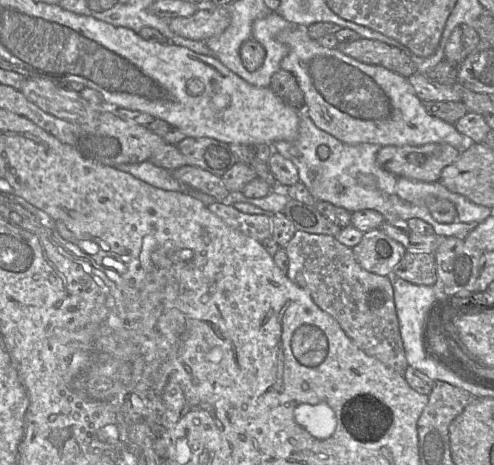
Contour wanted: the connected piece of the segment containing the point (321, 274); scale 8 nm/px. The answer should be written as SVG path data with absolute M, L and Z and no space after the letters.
M296 230L292 239L286 244L285 250L289 259L287 277L306 290L314 303L340 324L359 349L403 375L408 362L394 302L392 276L381 276L364 270L356 261L352 248L340 243L335 236L331 235Z

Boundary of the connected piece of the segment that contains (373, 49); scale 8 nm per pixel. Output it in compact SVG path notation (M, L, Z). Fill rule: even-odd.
M361 38L354 42L339 43L336 48L359 62L382 66L405 78L418 72L417 66L408 55L399 48L378 40Z

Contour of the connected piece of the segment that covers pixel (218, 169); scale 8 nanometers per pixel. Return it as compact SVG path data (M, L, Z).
M186 137L176 145L188 166L196 166L221 177L236 162L228 144L209 137Z

